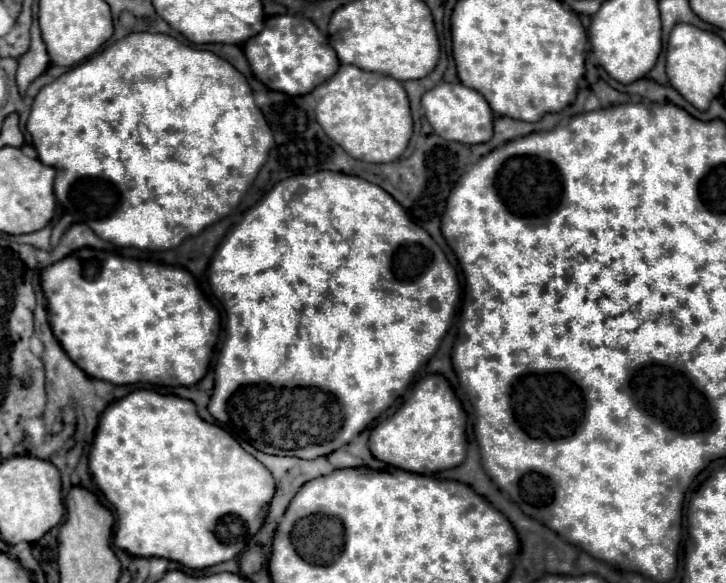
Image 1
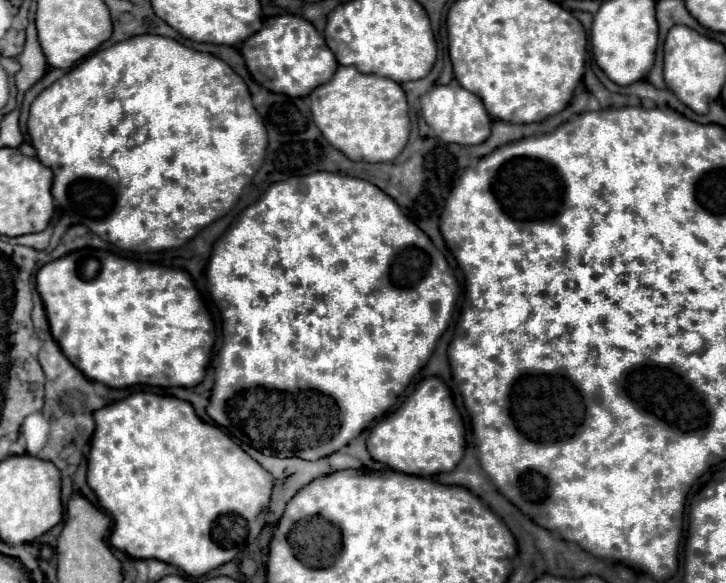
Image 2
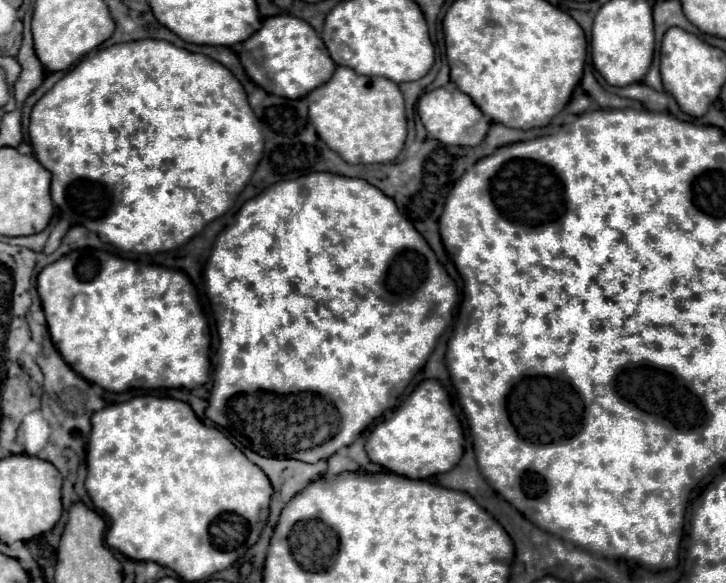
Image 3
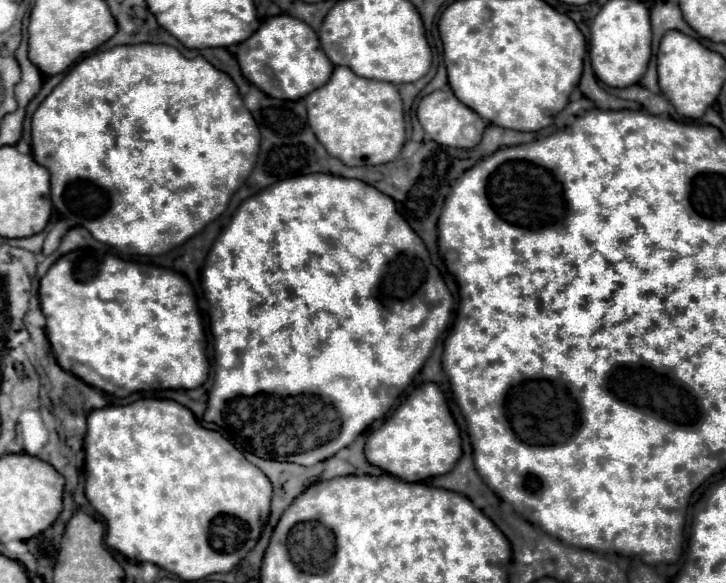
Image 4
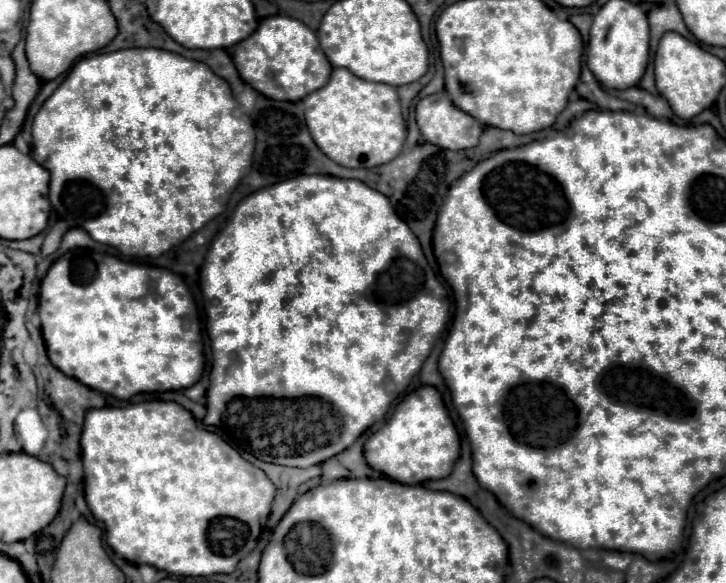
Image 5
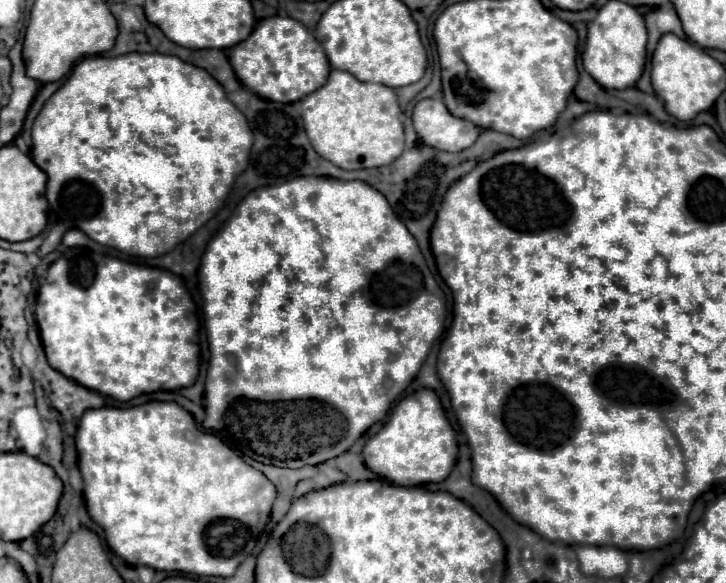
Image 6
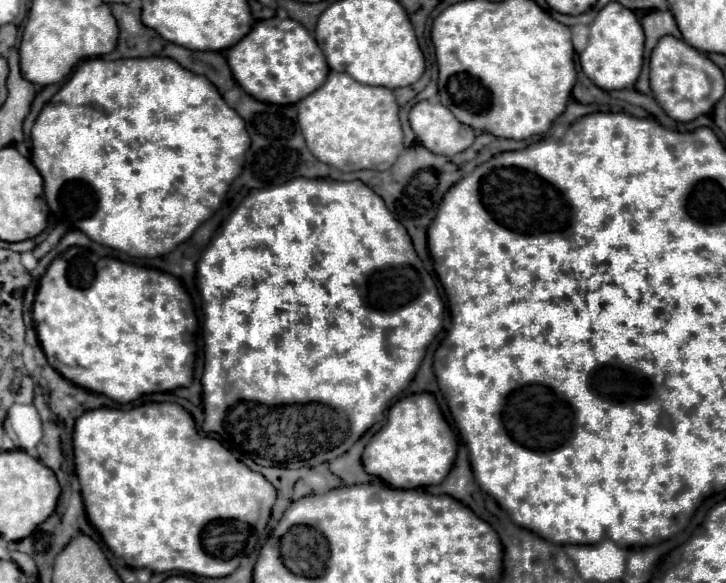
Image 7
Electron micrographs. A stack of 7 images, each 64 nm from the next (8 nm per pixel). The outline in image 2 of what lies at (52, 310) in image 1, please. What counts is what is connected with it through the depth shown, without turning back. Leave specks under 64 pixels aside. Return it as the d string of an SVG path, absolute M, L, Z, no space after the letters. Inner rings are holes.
M76 250L54 262L48 262L36 276L38 292L48 304L48 322L54 340L68 360L90 380L112 388L144 386L184 386L202 382L216 340L214 320L202 302L192 276L186 270L172 270L160 264L120 258L104 250Z

